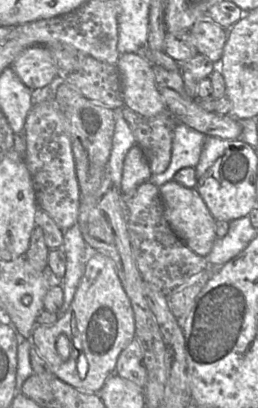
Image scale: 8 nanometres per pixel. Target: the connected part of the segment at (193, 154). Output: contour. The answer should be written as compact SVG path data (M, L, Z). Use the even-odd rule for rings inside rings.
M178 122L173 133L171 160L167 169L151 176L149 182L161 187L172 181L182 168L195 168L199 162L206 135Z

